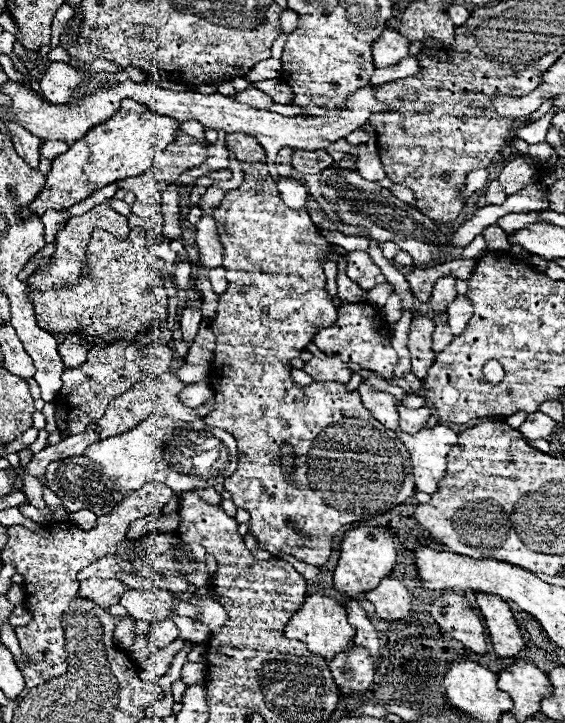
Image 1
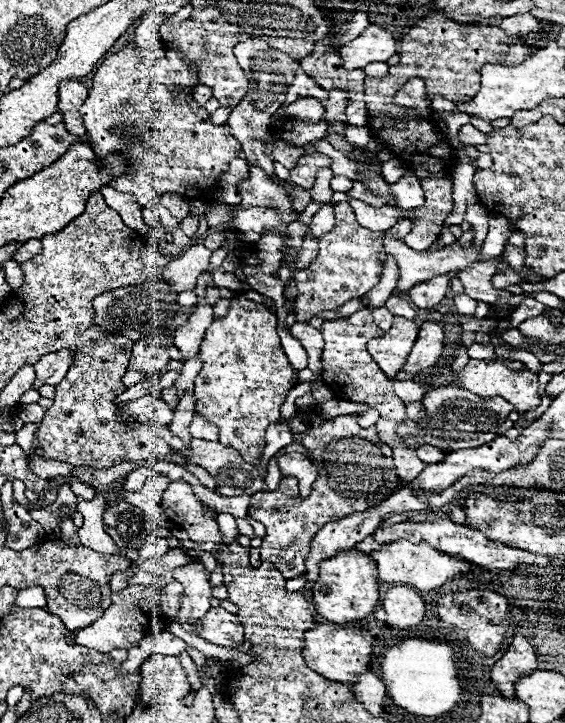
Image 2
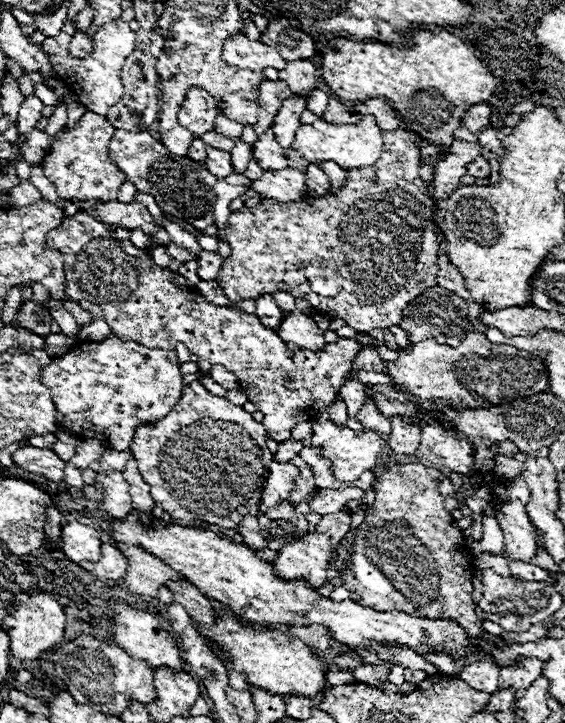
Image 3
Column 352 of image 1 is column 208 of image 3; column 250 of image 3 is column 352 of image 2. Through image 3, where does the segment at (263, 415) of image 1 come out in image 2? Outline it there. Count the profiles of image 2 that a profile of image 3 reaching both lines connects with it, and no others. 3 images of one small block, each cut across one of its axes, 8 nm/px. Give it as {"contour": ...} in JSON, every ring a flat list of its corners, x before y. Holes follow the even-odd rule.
{"contour":[[296,410,296,416,292,416,286,424,292,430,294,442,304,444,312,454,318,470,318,482,312,486,312,494,302,500,298,498,298,482,294,478,282,478,280,488,252,498,248,516,266,526,260,558,272,562,284,578,296,578,306,570,304,560,310,552,310,540,314,534,328,522,342,520,354,512,364,512,380,504,396,490,396,468,390,446,384,442,372,444,356,438,376,436,374,428,360,428,356,416,336,416,324,420,314,410]]}

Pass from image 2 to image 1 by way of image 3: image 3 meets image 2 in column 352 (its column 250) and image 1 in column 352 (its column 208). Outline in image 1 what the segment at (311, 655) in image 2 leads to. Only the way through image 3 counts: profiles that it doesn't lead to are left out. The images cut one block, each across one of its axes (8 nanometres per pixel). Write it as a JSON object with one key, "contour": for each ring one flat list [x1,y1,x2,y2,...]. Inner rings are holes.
{"contour":[[312,594,306,596,304,606,290,618,290,622,284,628,286,638,296,638,300,642,304,642,308,646,310,652,324,656,326,660,334,660,336,654,346,652,346,648,350,650,356,628,348,624,348,616,346,616,346,608,336,604,332,598,322,596,322,594]]}

